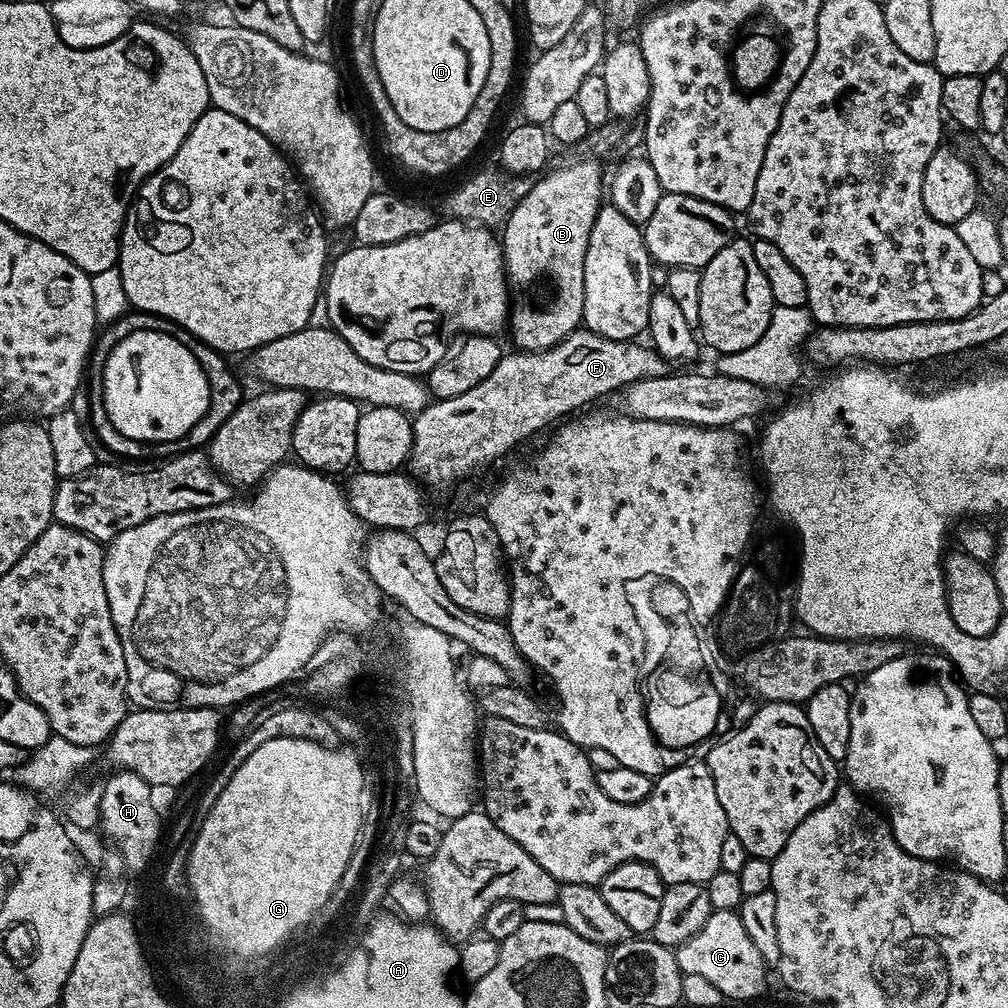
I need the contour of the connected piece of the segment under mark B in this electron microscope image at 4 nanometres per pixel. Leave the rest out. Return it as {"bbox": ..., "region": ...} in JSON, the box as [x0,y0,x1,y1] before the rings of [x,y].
{"bbox":[502,159,606,352],"region":[[[595,159],[592,160],[576,160],[553,172],[545,171],[539,177],[541,180],[537,179],[533,183],[526,198],[517,202],[502,225],[504,271],[508,273],[510,289],[507,327],[510,332],[512,328],[512,340],[516,343],[513,345],[521,352],[541,352],[554,347],[571,332],[577,331],[584,319],[586,246],[590,242],[590,230],[594,230],[594,218],[602,206],[603,200],[600,199],[605,199],[606,196],[606,176],[604,180],[598,166],[600,164]]]}

